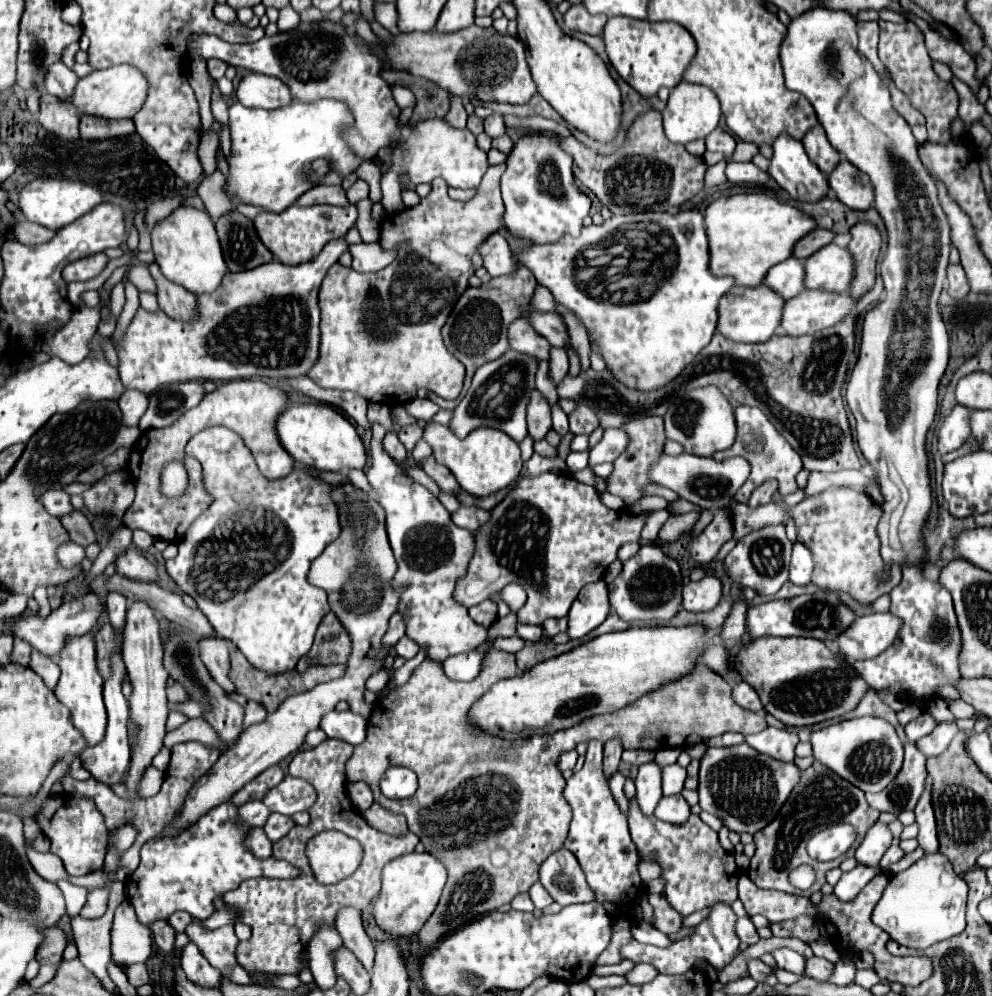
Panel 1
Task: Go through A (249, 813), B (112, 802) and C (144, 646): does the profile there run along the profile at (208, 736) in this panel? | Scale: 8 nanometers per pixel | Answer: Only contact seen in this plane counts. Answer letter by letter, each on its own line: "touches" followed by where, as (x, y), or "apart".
A: apart
B: touches (200, 742)
C: touches (163, 738)

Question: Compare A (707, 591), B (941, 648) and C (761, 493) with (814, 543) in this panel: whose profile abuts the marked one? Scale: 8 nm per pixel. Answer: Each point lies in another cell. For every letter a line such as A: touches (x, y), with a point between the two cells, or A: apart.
A: apart
B: touches (899, 582)
C: touches (758, 505)

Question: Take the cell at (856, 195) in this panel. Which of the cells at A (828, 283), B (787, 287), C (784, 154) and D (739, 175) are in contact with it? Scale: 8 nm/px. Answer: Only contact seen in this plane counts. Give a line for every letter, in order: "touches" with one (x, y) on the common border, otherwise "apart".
A: apart
B: apart
C: touches (828, 182)
D: apart

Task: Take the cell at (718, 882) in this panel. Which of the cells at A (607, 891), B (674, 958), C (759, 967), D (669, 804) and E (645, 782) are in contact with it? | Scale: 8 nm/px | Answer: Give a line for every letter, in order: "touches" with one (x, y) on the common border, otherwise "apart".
A: touches (632, 839)
B: touches (719, 902)
C: apart
D: touches (672, 822)
E: touches (641, 808)

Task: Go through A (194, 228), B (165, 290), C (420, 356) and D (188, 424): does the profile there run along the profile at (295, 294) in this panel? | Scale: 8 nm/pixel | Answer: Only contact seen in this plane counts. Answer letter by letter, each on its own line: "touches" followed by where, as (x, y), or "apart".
A: touches (215, 288)
B: touches (182, 319)
C: touches (320, 315)
D: touches (244, 378)

